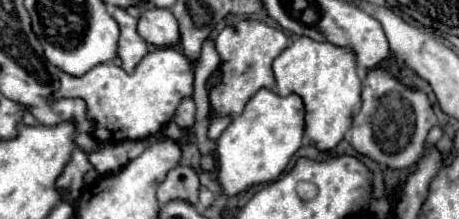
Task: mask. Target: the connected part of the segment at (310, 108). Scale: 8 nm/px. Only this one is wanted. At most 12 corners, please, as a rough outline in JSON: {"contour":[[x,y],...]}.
{"contour":[[307,36],[273,62],[305,102],[305,134],[333,150],[361,106],[355,52]]}

